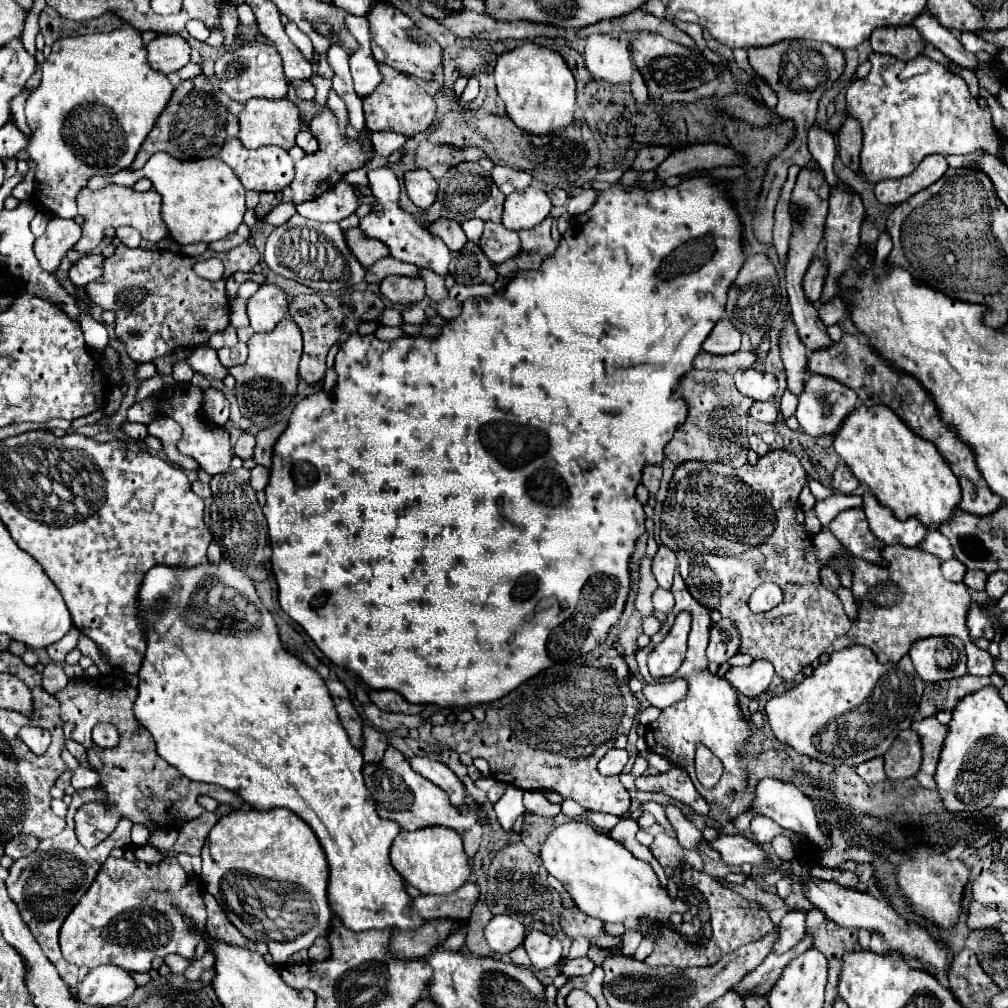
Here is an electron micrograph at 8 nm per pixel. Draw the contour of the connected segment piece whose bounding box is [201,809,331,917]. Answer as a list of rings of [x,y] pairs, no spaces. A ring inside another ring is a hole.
[[[271,809],[271,811],[233,811],[221,817],[211,829],[205,845],[203,845],[203,871],[201,879],[207,891],[213,897],[223,897],[223,889],[215,889],[213,885],[227,885],[229,873],[243,871],[251,875],[259,875],[263,879],[289,881],[301,885],[315,899],[323,899],[323,911],[331,917],[329,901],[327,901],[327,885],[329,885],[329,865],[325,861],[325,853],[321,843],[309,825],[287,809]]]

